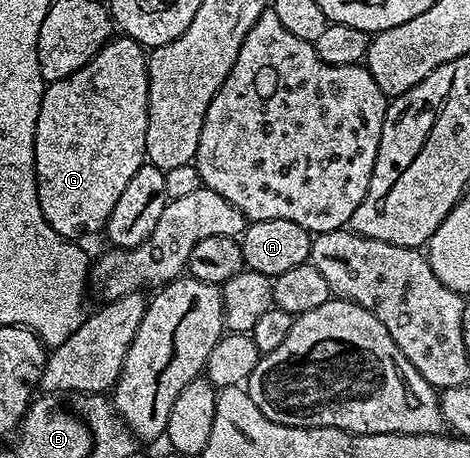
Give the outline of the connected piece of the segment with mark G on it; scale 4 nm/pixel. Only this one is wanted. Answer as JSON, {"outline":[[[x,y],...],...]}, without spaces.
{"outline":[[[125,37],[111,38],[106,43],[88,65],[84,65],[76,73],[64,77],[60,81],[49,84],[40,101],[40,117],[36,117],[36,137],[34,138],[34,168],[36,169],[35,181],[38,182],[38,204],[52,229],[58,235],[63,235],[66,239],[74,241],[77,235],[94,235],[105,228],[108,217],[112,217],[112,209],[116,206],[116,201],[120,193],[124,193],[128,181],[132,181],[136,169],[140,169],[142,164],[147,162],[146,157],[146,130],[148,129],[148,58],[147,48],[141,47],[134,39]]]}

